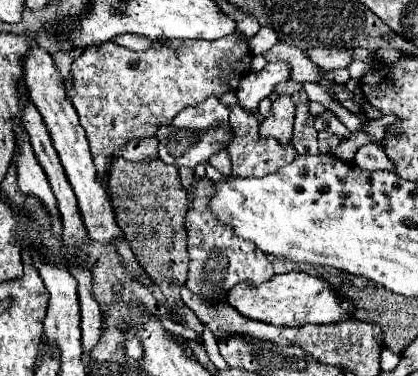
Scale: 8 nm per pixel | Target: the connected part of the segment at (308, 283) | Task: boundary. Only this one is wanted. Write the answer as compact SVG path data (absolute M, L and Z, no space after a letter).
M306 272L276 274L272 280L260 286L238 284L228 294L228 304L240 314L252 320L260 320L274 326L304 326L304 324L336 324L340 320L352 318L350 302L340 298L340 294L324 278L310 276Z

